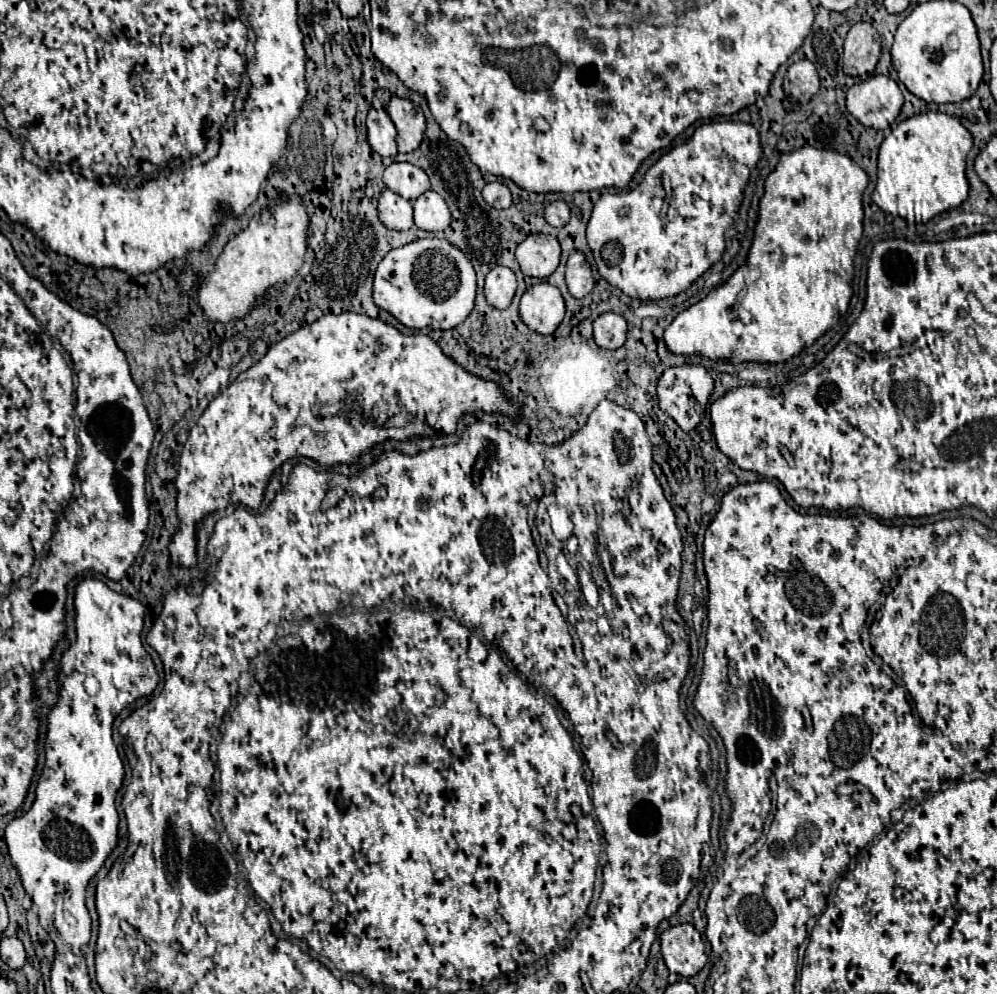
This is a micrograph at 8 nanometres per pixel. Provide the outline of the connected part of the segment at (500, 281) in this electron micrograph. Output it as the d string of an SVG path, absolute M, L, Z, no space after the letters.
M496 265L486 275L486 285L484 285L486 301L496 309L506 309L512 303L516 287L518 287L518 283L516 283L514 271L510 267Z

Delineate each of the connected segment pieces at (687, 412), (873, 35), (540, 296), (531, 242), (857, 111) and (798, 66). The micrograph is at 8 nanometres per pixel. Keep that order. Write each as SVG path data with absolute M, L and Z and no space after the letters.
M700 363L668 367L658 379L658 405L666 415L670 415L680 425L682 431L692 431L702 421L712 391L714 379Z
M856 23L844 39L844 73L852 77L870 75L880 57L880 35L870 23Z
M540 281L528 287L520 299L520 317L524 323L542 335L554 333L564 319L566 303L556 285Z
M528 235L516 247L516 259L524 275L546 279L560 263L560 243L554 235Z
M874 75L850 87L846 95L848 113L872 129L886 129L898 117L902 103L900 87L886 75Z
M800 59L796 63L792 63L784 75L784 93L786 97L796 99L798 103L808 103L812 99L812 95L818 91L820 87L820 79L818 79L818 71L812 65L812 61L808 59Z

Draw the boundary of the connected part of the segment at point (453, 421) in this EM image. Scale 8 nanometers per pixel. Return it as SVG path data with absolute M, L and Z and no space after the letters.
M342 313L342 315L324 315L318 321L314 321L312 325L306 325L302 329L298 329L296 333L288 335L286 339L282 339L280 343L274 343L268 353L248 371L240 373L238 379L234 383L228 385L228 389L224 393L220 393L208 407L206 411L200 415L198 423L190 429L188 441L182 449L180 455L180 469L176 475L176 513L178 513L178 531L172 535L170 545L168 545L168 553L170 553L170 561L178 567L194 567L196 565L196 531L202 525L202 521L214 513L214 511L222 511L222 505L230 505L230 503L242 503L250 509L258 509L262 505L264 499L264 491L266 485L272 477L272 473L282 467L284 461L292 459L292 457L308 457L312 461L316 461L322 467L334 467L334 465L352 465L354 461L358 461L364 453L368 453L372 447L394 439L394 441L410 441L416 437L432 437L432 435L454 435L456 433L456 425L458 421L466 415L466 413L478 413L478 411L486 411L486 413L502 413L504 417L512 419L514 423L522 423L524 415L518 403L514 403L506 391L490 379L478 377L468 373L462 365L458 365L452 357L444 355L442 349L438 347L438 343L430 337L430 335L404 335L400 333L396 327L392 327L390 323L382 321L382 319L372 319L368 315L360 315L360 313Z

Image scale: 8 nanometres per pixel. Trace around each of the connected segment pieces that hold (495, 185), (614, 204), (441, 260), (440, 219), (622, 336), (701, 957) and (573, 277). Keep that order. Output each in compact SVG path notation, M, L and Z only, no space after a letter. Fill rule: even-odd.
M492 181L484 187L484 199L488 205L496 207L496 209L506 209L512 205L512 195L510 195L510 189L500 183L500 181Z
M712 121L700 125L694 135L664 153L644 175L642 183L628 193L604 193L588 221L586 239L602 279L638 299L672 297L686 291L724 253L724 231L730 227L750 177L762 155L758 131L750 123ZM630 205L628 217L618 217L618 207Z
M444 237L416 239L412 243L392 249L380 261L380 265L376 267L376 273L374 273L374 303L382 309L388 309L398 321L402 321L406 327L412 327L412 329L424 329L424 327L454 329L474 309L474 297L476 297L474 267L470 263L470 259Z
M426 191L414 201L414 223L424 231L442 231L450 225L452 213L444 197L436 191Z
M602 313L594 321L594 341L602 349L618 349L624 345L628 335L626 319L618 313Z
M692 923L674 925L662 931L660 943L666 967L682 977L696 975L708 961L704 941Z
M574 251L568 257L568 263L566 263L566 283L568 283L568 291L576 299L586 297L592 291L594 277L592 277L590 263L586 261L586 255L582 251Z

